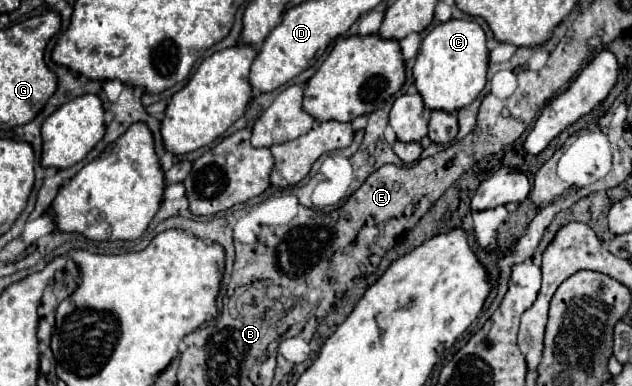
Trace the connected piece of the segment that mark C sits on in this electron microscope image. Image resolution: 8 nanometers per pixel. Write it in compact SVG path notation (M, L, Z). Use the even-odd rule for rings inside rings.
M447 20L437 24L423 40L413 66L413 78L423 102L431 110L457 112L471 104L487 82L489 50L487 36L475 20Z

